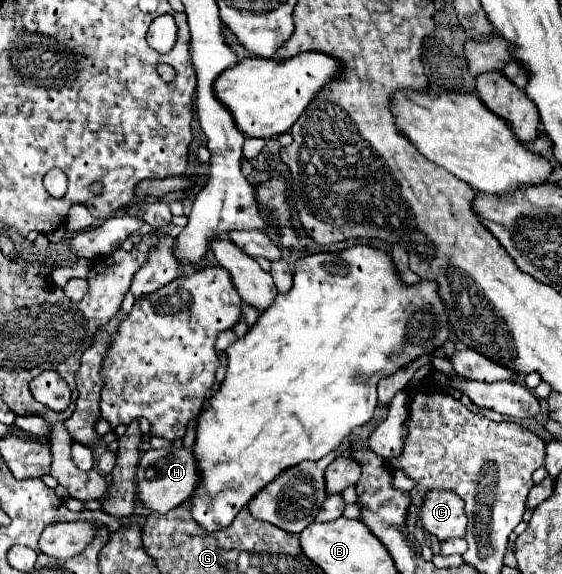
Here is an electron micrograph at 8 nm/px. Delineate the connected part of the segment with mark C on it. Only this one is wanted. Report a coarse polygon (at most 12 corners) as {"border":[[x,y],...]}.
{"border":[[431,489],[417,507],[423,531],[445,541],[466,534],[464,501]]}

